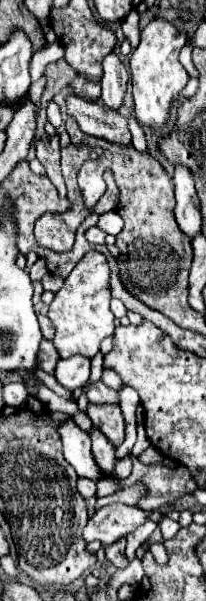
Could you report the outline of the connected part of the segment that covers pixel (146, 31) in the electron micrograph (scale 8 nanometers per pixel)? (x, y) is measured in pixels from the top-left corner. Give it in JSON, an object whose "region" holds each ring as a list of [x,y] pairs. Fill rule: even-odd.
{"region":[[[157,18],[141,30],[141,42],[129,56],[135,116],[147,128],[155,128],[155,130],[165,128],[165,124],[169,122],[173,98],[181,94],[181,90],[189,80],[189,74],[179,62],[179,50],[183,48],[185,42],[187,42],[187,34],[181,34],[171,22]]]}

